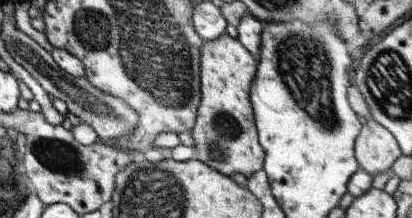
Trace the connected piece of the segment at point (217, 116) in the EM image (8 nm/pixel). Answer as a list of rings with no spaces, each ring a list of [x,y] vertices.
[[[224,33],[214,41],[204,41],[200,53],[200,105],[190,135],[194,139],[192,147],[196,149],[196,159],[226,177],[238,173],[250,179],[264,167],[264,149],[258,143],[250,101],[250,87],[252,79],[256,79],[256,69],[258,63],[238,39]]]

